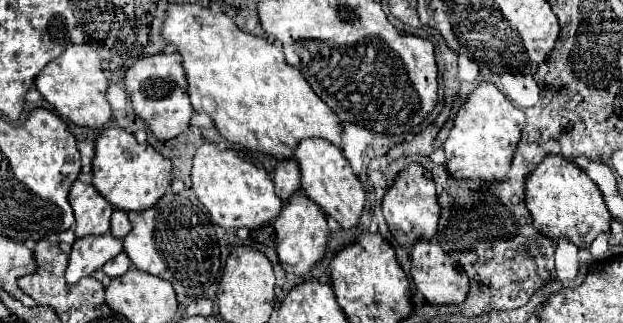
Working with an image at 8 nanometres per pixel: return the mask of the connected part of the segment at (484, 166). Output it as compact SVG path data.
M480 83L468 97L468 101L458 109L454 127L450 129L450 135L442 145L448 157L448 173L454 179L472 179L482 183L504 181L508 177L524 125L526 115L522 109L514 107L506 99L506 95L498 91L496 85Z

